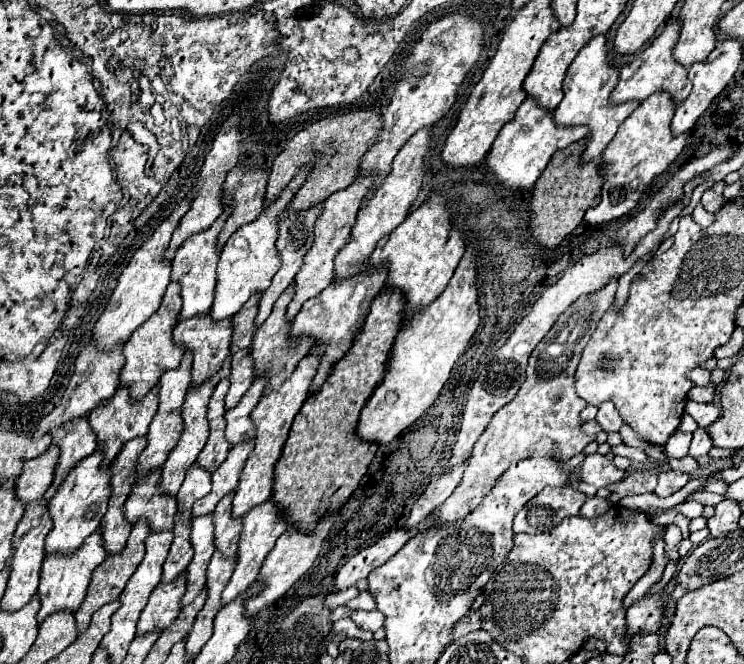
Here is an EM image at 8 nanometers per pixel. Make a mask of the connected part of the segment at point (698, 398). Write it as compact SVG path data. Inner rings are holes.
M692 387L687 393L687 398L700 403L711 403L714 399L713 388L709 387Z

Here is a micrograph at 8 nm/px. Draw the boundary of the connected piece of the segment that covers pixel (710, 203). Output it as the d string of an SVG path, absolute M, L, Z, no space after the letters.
M707 189L707 191L703 193L703 197L701 197L701 205L703 205L705 211L709 211L709 213L717 213L717 211L723 207L723 203L725 203L723 195L717 195L713 189Z

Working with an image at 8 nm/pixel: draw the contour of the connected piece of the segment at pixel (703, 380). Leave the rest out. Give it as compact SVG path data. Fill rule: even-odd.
M697 367L687 373L687 379L693 381L693 385L709 385L709 371Z

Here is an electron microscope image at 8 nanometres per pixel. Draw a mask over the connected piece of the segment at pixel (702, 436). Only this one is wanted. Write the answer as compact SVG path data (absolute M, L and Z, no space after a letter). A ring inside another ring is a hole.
M699 427L699 429L693 433L693 441L691 441L691 449L689 449L691 457L707 455L711 447L713 447L713 443L711 443L711 439L709 439L707 431L705 431L703 427Z

